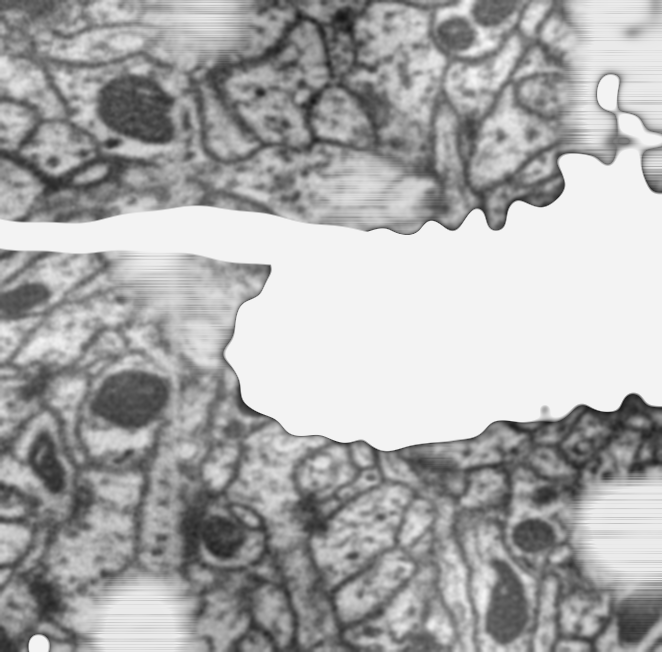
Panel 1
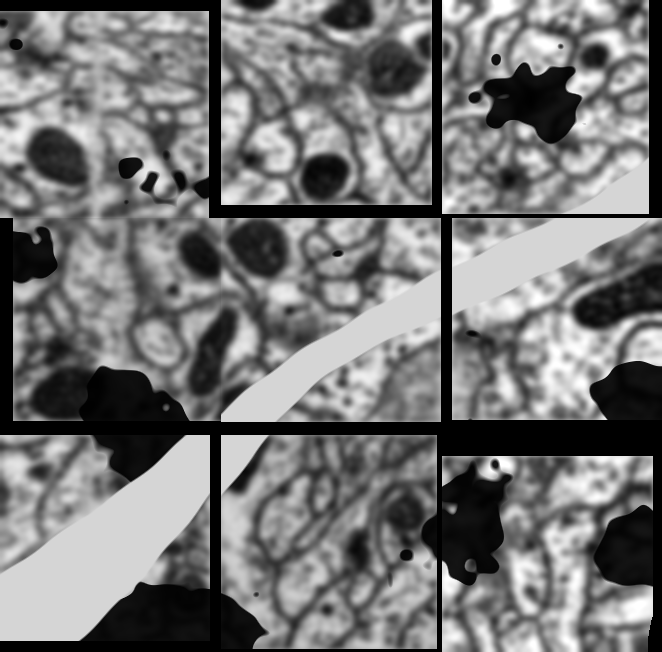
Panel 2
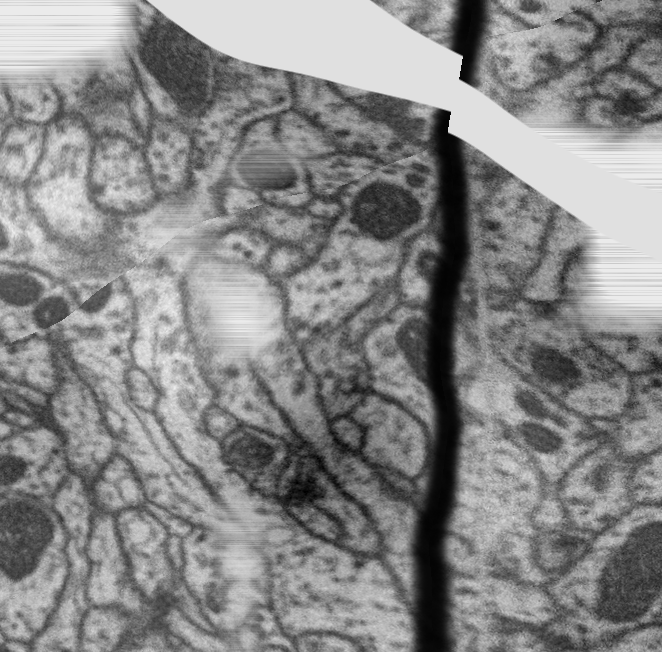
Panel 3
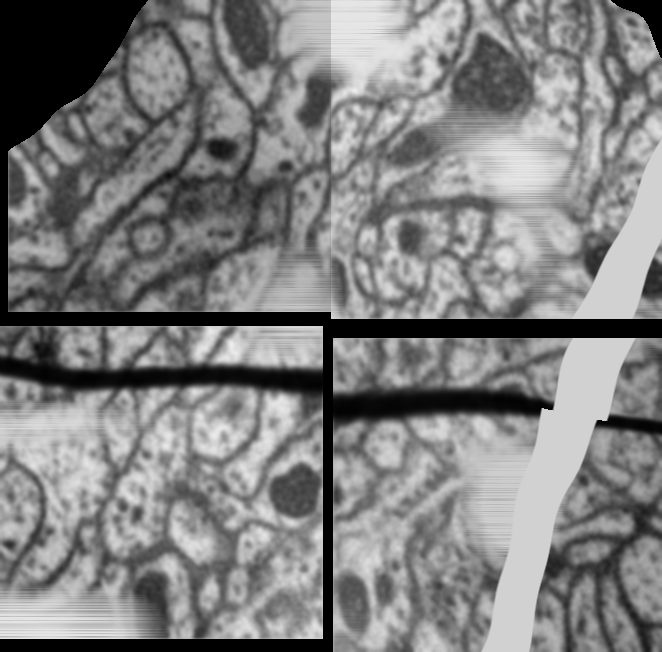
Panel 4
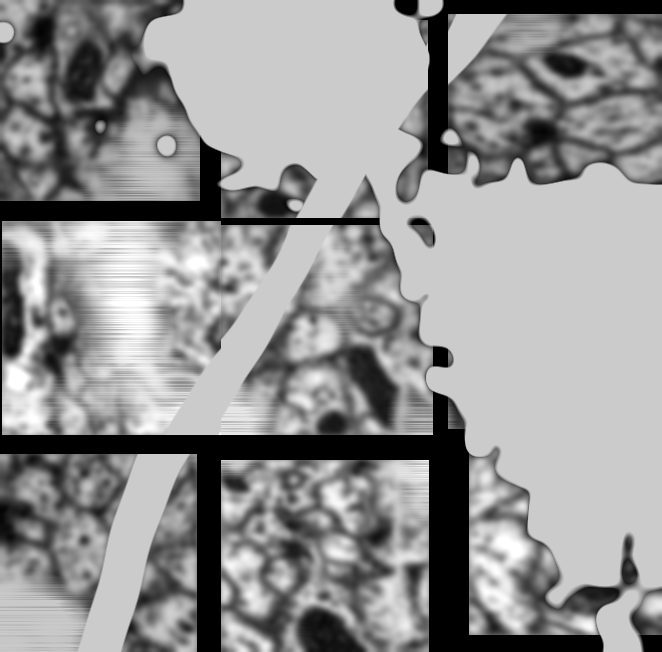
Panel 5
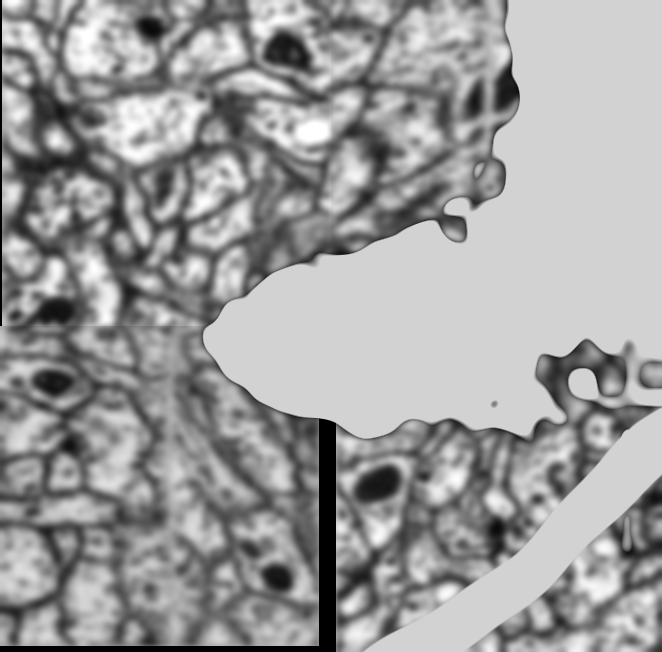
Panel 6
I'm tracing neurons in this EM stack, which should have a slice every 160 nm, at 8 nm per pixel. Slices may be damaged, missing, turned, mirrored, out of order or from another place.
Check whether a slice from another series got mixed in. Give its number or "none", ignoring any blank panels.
none

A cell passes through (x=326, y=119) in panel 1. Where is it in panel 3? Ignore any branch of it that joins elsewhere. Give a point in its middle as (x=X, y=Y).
(x=302, y=138)

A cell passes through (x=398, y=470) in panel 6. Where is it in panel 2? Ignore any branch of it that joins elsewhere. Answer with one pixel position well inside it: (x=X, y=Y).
(x=283, y=518)

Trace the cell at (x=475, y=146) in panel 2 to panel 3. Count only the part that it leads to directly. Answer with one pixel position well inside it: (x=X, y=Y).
(x=120, y=176)

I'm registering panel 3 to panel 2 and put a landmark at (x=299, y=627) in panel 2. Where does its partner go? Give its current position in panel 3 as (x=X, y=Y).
(x=394, y=541)

